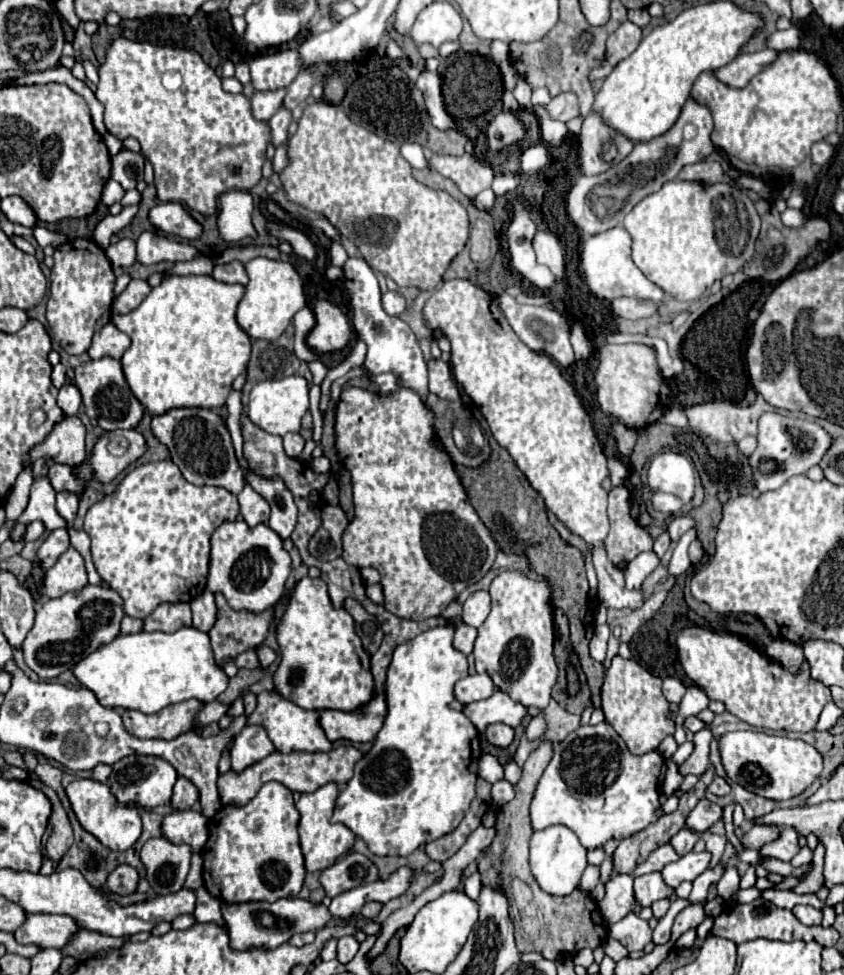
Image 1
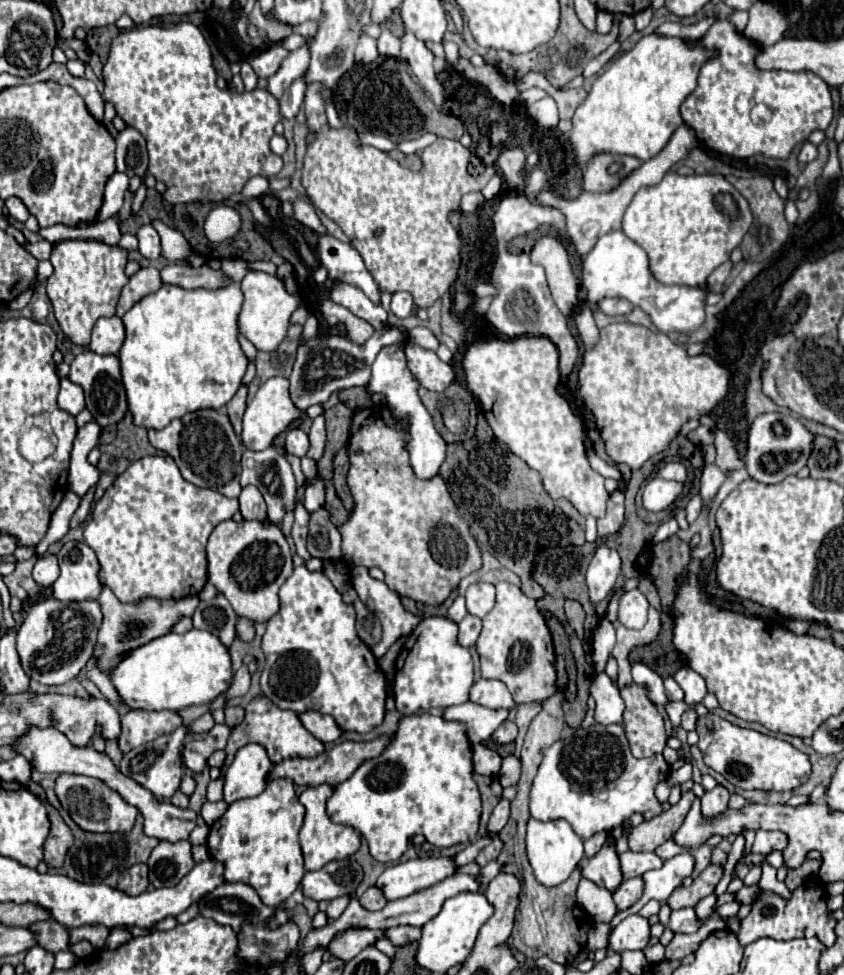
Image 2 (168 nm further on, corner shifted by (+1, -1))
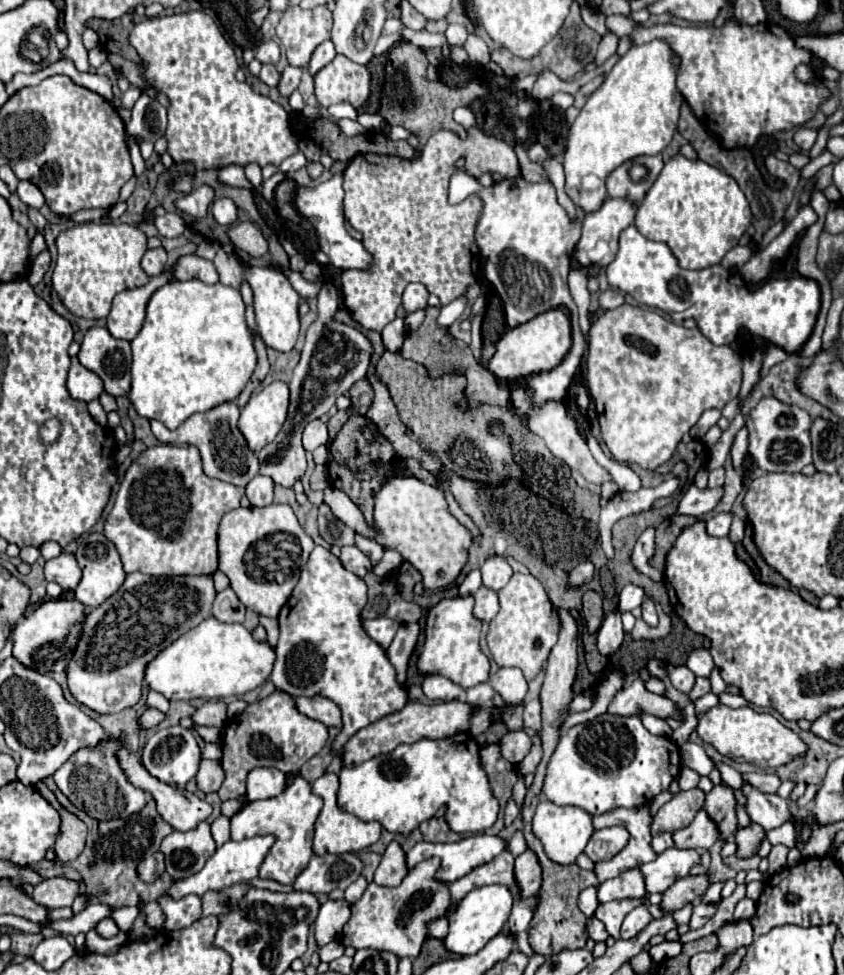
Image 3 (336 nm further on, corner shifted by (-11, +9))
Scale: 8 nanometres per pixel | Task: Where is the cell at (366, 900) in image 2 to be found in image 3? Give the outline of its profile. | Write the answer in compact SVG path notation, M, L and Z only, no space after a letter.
M391 842L381 858L379 868L375 870L375 882L381 886L399 886L407 874L405 852L399 842Z

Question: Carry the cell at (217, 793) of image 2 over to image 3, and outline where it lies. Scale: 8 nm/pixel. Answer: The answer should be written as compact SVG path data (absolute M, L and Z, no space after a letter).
M275 690L271 696L253 702L245 712L231 722L227 722L223 732L223 758L221 766L225 770L223 786L219 788L219 798L241 798L245 796L245 778L249 770L255 768L277 768L281 772L297 772L307 760L311 760L329 740L327 726L303 716L289 694Z

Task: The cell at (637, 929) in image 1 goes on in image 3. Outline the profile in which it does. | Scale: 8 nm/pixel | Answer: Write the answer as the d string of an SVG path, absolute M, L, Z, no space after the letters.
M637 906L637 908L633 908L633 910L625 916L625 920L623 920L621 938L623 938L623 940L633 938L633 936L639 934L649 922L651 922L651 914L649 914L647 906Z

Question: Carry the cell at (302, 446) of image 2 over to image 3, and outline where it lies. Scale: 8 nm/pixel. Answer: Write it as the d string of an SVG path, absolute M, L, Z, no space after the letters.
M313 420L309 422L309 426L303 432L303 448L307 452L313 452L317 446L327 444L329 436L327 436L327 424L323 420Z

